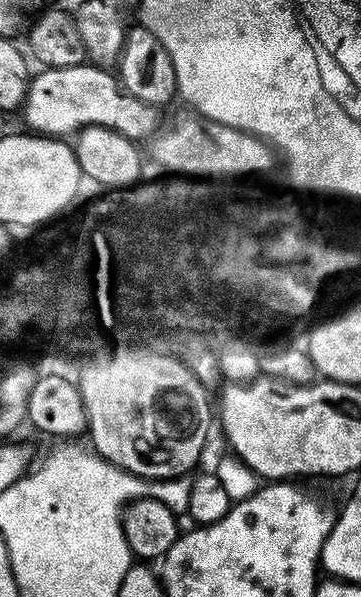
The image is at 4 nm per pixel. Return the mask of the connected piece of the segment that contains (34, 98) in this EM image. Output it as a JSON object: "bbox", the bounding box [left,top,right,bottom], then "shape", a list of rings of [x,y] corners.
{"bbox":[20,63,159,143],"shape":[[[83,63],[63,69],[46,67],[38,72],[33,74],[30,88],[26,91],[26,99],[23,101],[20,110],[20,116],[26,120],[26,125],[30,128],[27,130],[33,131],[35,134],[55,139],[66,139],[69,138],[69,133],[74,135],[92,125],[99,125],[105,129],[116,131],[128,140],[138,143],[141,142],[141,137],[143,139],[149,138],[159,128],[159,110],[153,105],[136,99],[131,93],[127,93],[122,88],[119,78],[109,68],[98,68],[94,64]]]}

